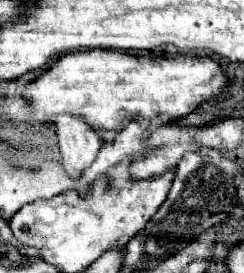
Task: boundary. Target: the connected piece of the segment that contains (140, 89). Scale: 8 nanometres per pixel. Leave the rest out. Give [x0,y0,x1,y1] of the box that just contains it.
[23,49,227,141]

